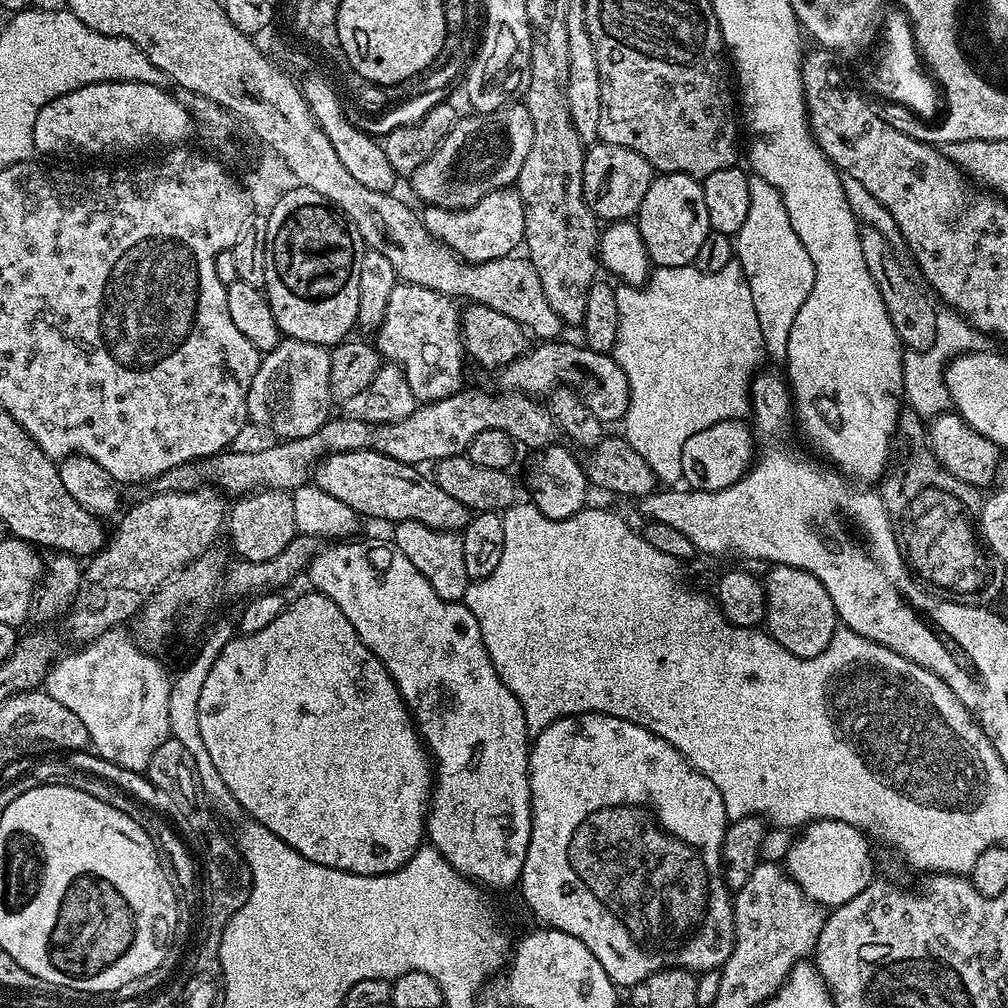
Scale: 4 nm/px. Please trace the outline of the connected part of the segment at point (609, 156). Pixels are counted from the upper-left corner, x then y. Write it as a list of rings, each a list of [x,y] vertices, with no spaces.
[[[596,142],[584,153],[584,165],[582,166],[584,197],[593,213],[601,221],[631,221],[636,211],[642,206],[642,198],[646,198],[646,190],[650,190],[650,182],[653,178],[654,170],[650,162],[646,162],[642,154],[626,146]]]

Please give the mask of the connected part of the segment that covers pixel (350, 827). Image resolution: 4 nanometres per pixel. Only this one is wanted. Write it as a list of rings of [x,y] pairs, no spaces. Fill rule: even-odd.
[[[308,590],[305,596],[300,596],[293,604],[291,601],[285,606],[277,617],[269,625],[264,626],[262,630],[248,635],[240,634],[229,640],[227,646],[217,654],[214,666],[210,666],[210,674],[206,674],[206,682],[202,682],[202,694],[198,697],[198,730],[202,730],[202,742],[206,742],[206,750],[210,753],[210,762],[214,762],[214,770],[218,770],[218,774],[228,791],[228,796],[240,803],[242,811],[248,812],[244,814],[247,814],[256,823],[261,824],[266,830],[270,830],[278,838],[282,838],[282,842],[286,842],[286,846],[298,850],[298,854],[302,854],[302,858],[310,858],[310,862],[330,866],[334,870],[342,870],[343,872],[353,872],[363,876],[385,876],[399,870],[414,855],[416,849],[421,847],[426,836],[426,813],[430,803],[430,789],[434,783],[434,765],[428,755],[427,747],[421,740],[412,713],[404,704],[398,686],[394,682],[394,678],[390,678],[386,666],[382,666],[380,659],[358,638],[354,626],[350,626],[350,618],[346,618],[346,614],[342,614],[342,610],[338,610],[338,606],[334,606],[334,602],[330,602],[330,598],[326,598],[321,592]]]

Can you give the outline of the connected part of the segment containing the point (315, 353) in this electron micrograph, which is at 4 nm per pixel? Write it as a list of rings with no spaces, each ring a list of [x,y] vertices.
[[[287,338],[281,339],[274,350],[263,353],[250,382],[249,421],[270,430],[280,440],[306,438],[318,431],[330,419],[328,411],[334,407],[330,394],[331,357],[329,349]]]

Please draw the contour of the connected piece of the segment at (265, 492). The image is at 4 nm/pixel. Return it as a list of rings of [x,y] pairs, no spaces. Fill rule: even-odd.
[[[265,488],[257,490],[247,496],[239,497],[231,505],[226,516],[226,536],[232,539],[235,555],[250,562],[266,562],[270,558],[278,558],[286,546],[296,537],[296,523],[294,522],[294,502],[291,492]]]

